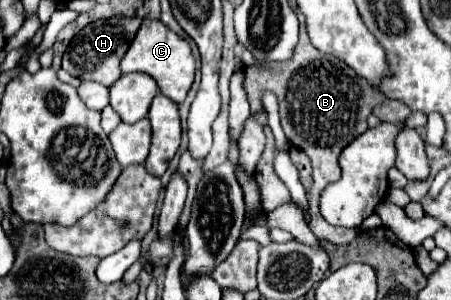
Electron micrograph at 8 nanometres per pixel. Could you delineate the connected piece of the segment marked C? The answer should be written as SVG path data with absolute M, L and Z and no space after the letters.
M144 20L132 46L128 48L128 54L120 62L120 70L124 74L126 72L144 72L144 74L152 76L164 96L168 96L176 104L182 104L194 82L196 62L190 52L190 44L184 38L174 34L160 20Z

